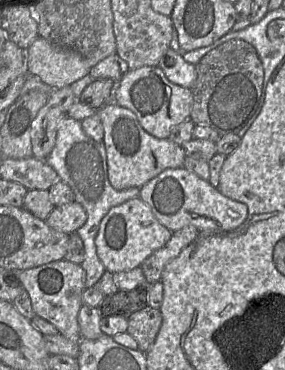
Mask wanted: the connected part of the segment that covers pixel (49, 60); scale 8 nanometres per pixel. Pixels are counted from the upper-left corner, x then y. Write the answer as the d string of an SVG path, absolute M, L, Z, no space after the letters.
M41 37L28 48L28 72L53 89L70 86L88 75L91 68L80 53L56 46Z

